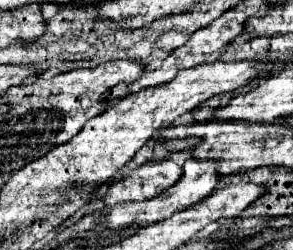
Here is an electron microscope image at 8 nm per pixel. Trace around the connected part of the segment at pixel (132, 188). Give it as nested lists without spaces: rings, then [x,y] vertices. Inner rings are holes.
[[[174,161],[134,167],[132,171],[126,171],[122,179],[114,181],[108,187],[104,195],[104,205],[154,199],[166,189],[170,189],[180,179],[180,175],[182,169]]]

